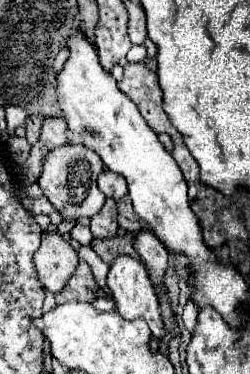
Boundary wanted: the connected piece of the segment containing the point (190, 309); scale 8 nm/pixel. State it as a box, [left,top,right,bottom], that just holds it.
[182,298,198,333]

